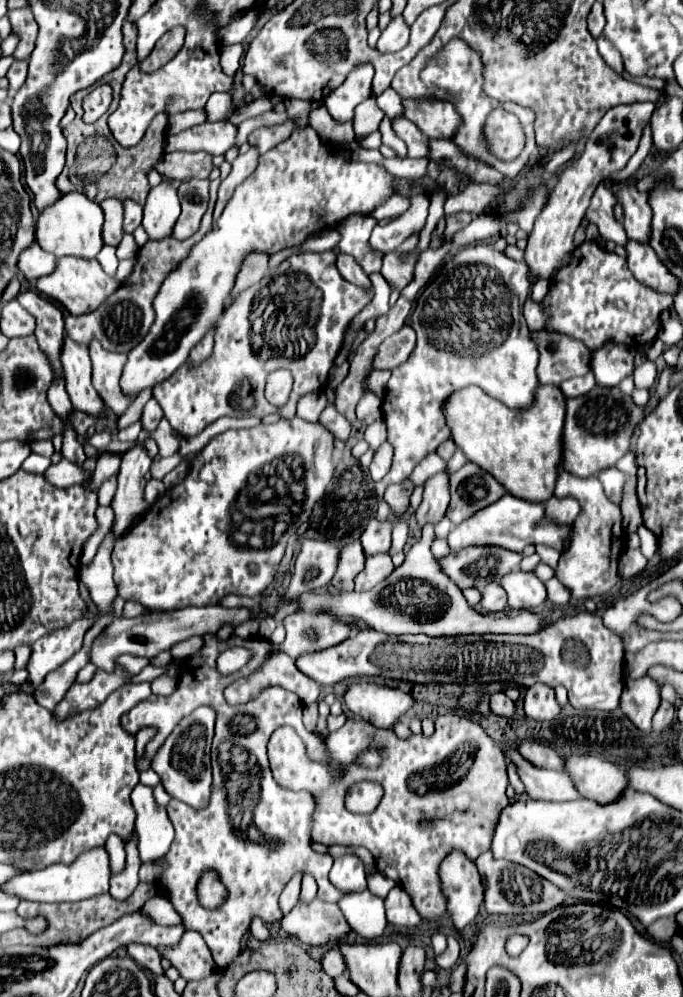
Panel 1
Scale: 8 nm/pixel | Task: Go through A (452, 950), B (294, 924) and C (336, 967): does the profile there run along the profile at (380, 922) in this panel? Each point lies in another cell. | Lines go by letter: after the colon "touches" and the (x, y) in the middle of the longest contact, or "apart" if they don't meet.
A: apart
B: touches (344, 917)
C: apart

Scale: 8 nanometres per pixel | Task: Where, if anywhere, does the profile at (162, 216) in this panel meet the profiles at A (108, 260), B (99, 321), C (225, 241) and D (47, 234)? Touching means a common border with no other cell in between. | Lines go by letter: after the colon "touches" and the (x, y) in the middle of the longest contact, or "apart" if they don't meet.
A: apart
B: touches (160, 238)
C: apart
D: apart

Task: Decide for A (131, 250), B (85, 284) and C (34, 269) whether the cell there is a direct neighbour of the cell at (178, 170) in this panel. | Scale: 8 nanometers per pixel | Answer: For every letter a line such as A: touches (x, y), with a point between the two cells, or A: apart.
A: apart
B: apart
C: apart

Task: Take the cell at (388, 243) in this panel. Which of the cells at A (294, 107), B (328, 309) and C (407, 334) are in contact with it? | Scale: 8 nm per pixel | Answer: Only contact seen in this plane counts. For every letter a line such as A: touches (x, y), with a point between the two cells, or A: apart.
A: apart
B: apart
C: apart

